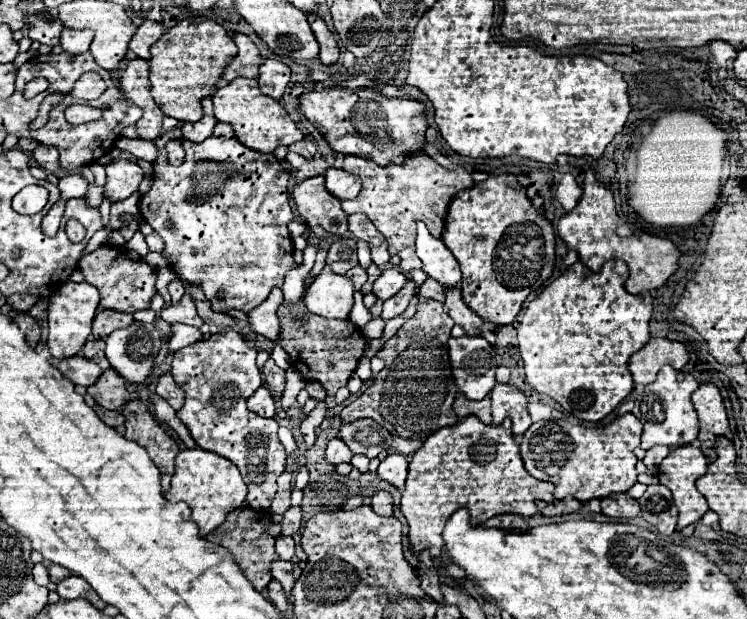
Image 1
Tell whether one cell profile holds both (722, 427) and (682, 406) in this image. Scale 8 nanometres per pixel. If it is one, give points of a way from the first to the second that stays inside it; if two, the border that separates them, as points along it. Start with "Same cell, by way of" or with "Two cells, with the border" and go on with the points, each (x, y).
Two cells, with the border (696, 443), (699, 433), (699, 417), (692, 403), (691, 396), (698, 389), (699, 384)

